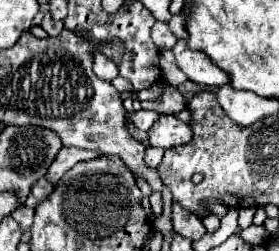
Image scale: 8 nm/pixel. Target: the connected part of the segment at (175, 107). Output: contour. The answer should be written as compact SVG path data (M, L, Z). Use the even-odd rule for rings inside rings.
M164 87L164 101L144 101L142 103L146 109L160 109L164 113L180 113L182 109L186 109L186 99L182 97L182 93L178 91L178 87Z

